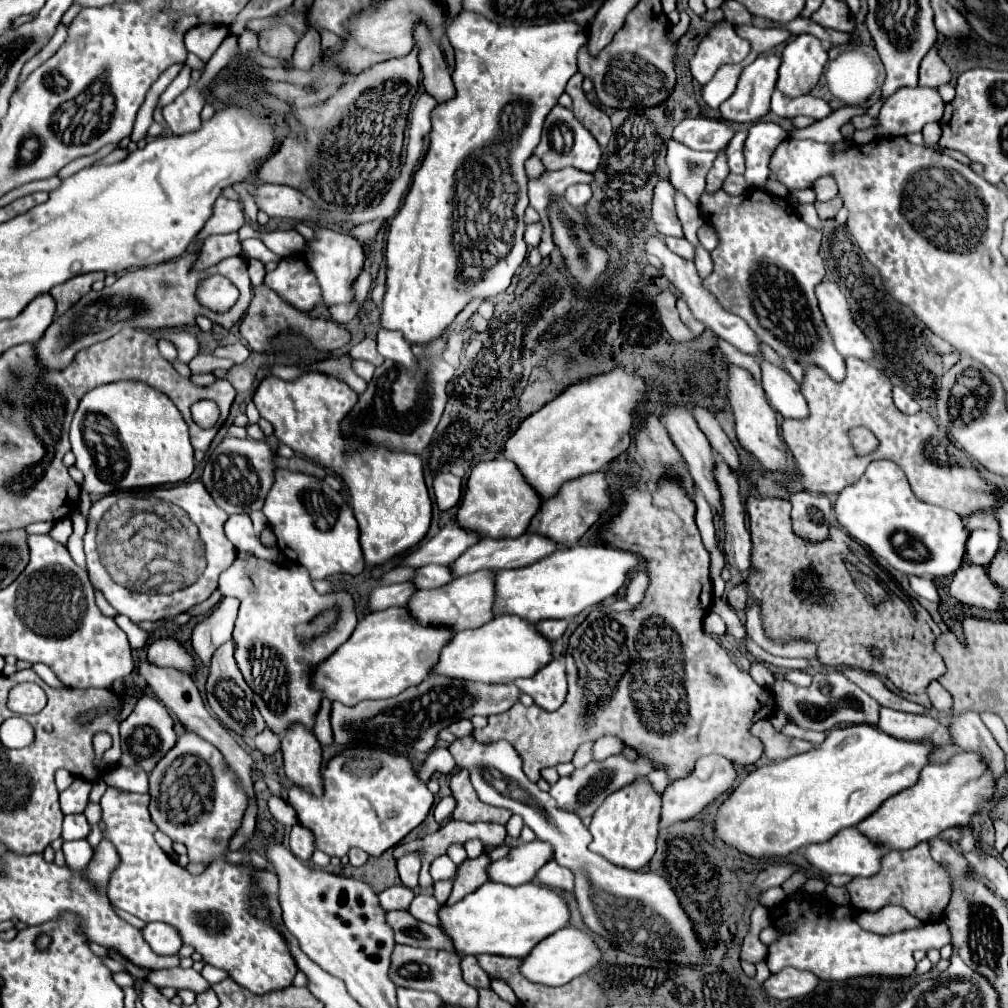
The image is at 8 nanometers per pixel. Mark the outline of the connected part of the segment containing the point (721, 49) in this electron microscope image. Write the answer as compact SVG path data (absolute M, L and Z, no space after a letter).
M729 22L717 24L699 44L691 60L691 74L699 84L707 84L719 66L739 64L749 54L749 42L739 38Z

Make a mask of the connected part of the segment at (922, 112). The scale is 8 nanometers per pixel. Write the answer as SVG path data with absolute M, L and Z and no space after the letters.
M915 86L915 88L899 88L881 106L881 110L877 114L877 124L875 126L869 126L865 130L855 130L853 140L857 144L867 144L867 142L871 142L875 138L881 138L881 136L905 136L905 134L921 132L925 124L939 122L941 116L943 116L943 110L945 110L945 102L943 102L943 98L939 96L937 90L921 88L921 86Z

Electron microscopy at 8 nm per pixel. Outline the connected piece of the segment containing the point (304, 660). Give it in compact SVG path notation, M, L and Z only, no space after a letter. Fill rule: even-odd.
M237 556L233 566L219 578L221 596L235 596L241 600L239 616L233 630L235 660L245 682L255 692L255 704L267 722L267 728L281 736L289 726L303 724L313 730L319 712L321 694L309 688L313 668L333 654L353 632L357 624L353 598L347 590L319 594L305 566L281 566L255 556ZM325 610L337 610L327 632L303 642L301 626L313 622Z

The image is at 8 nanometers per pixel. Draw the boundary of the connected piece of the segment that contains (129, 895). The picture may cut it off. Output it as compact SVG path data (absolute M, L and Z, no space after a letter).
M107 788L107 792L101 798L101 808L103 808L103 822L107 824L107 830L103 830L103 838L109 840L119 854L119 866L111 872L109 882L107 882L107 896L109 896L111 904L141 918L143 922L159 920L169 926L175 926L179 930L179 936L183 938L183 944L193 946L207 964L227 970L237 984L249 988L253 994L265 994L269 990L279 990L293 982L293 976L297 974L297 966L293 962L293 956L291 956L285 940L279 938L281 934L271 924L249 916L249 908L247 908L247 892L251 890L251 870L249 868L237 866L237 864L227 864L223 860L215 860L211 866L207 866L205 872L201 872L197 876L187 872L185 868L181 868L157 846L157 842L153 838L157 826L153 824L153 820L149 816L149 796L147 794L117 792L113 788Z

